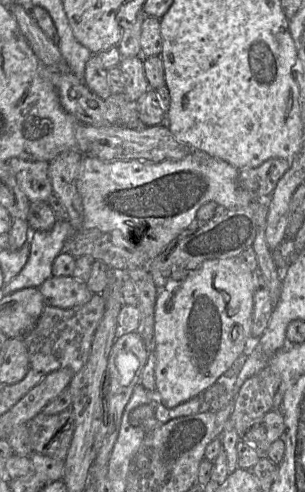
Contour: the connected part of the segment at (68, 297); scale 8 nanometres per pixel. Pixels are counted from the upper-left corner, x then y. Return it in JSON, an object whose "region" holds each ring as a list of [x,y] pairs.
{"region":[[[52,276],[39,287],[39,290],[45,305],[61,309],[70,309],[75,306],[84,305],[93,296],[85,282],[72,276]]]}

